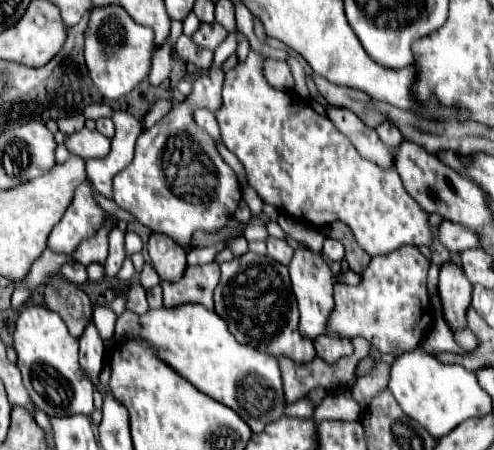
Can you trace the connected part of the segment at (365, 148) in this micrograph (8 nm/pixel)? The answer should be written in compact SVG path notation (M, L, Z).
M326 107L328 119L338 127L340 133L344 133L356 149L370 161L374 161L380 167L394 167L394 159L390 149L378 139L378 133L370 127L366 127L350 109L344 107Z

